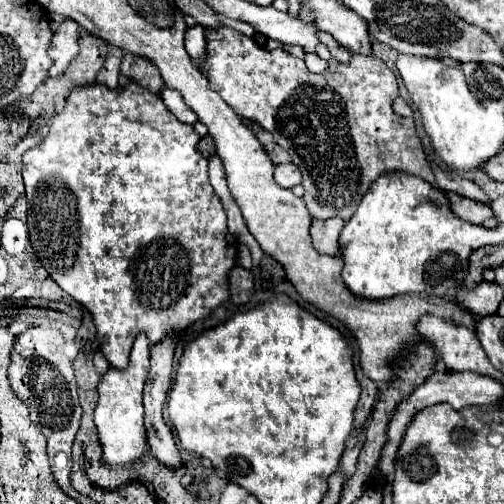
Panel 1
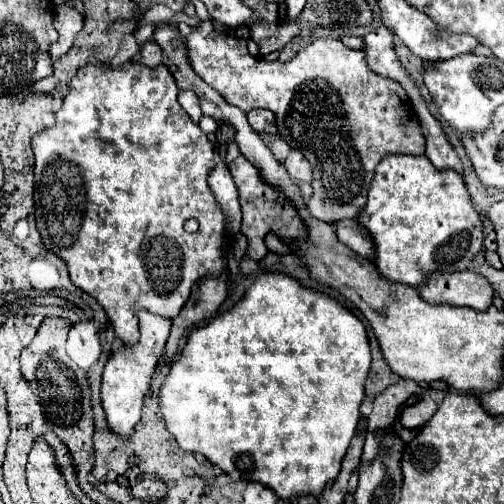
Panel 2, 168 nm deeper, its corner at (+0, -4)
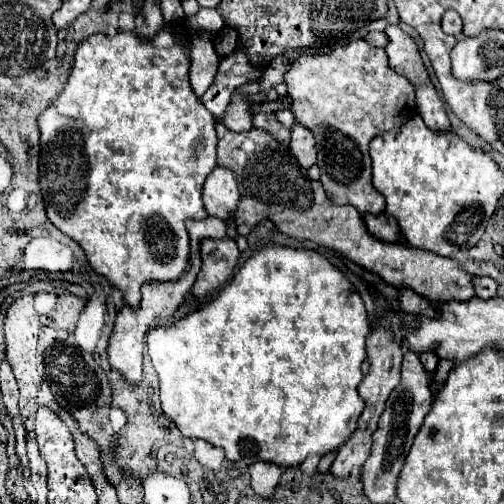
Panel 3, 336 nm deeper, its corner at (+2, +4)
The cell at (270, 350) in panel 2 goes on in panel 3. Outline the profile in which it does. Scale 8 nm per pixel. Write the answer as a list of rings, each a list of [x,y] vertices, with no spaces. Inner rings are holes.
[[[275,246],[275,248],[263,248],[255,256],[251,256],[239,268],[239,272],[233,276],[233,280],[217,294],[215,300],[207,302],[197,312],[187,314],[185,318],[177,320],[169,328],[151,330],[147,336],[147,346],[149,346],[151,362],[159,374],[161,410],[181,430],[181,434],[185,438],[201,438],[213,446],[223,448],[227,460],[231,460],[231,462],[245,462],[247,466],[251,466],[253,462],[271,462],[281,468],[295,468],[307,456],[311,456],[311,454],[325,456],[329,452],[335,452],[343,442],[349,440],[349,436],[357,424],[357,418],[363,412],[363,400],[357,394],[357,386],[363,380],[361,364],[367,358],[367,346],[365,346],[367,334],[369,334],[369,324],[367,324],[365,306],[363,306],[359,294],[351,288],[351,284],[343,278],[343,274],[337,268],[333,268],[317,252]]]

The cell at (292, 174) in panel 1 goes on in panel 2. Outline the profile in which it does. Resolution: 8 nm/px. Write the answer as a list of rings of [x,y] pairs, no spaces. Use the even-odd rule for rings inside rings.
[[[291,150],[287,160],[285,160],[285,168],[289,172],[291,178],[299,180],[299,182],[311,182],[313,174],[311,174],[311,168],[309,168],[309,162],[305,160],[303,152],[301,150]]]

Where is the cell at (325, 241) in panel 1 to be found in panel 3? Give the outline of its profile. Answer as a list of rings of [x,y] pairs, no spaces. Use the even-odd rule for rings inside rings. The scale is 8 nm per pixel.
[[[365,214],[363,216],[363,222],[365,222],[365,228],[367,232],[381,240],[381,242],[403,242],[399,240],[399,230],[397,230],[397,224],[395,224],[395,218],[387,216],[387,214]]]

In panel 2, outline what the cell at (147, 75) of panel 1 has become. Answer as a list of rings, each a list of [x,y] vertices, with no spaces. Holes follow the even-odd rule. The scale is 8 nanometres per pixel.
[[[147,40],[147,42],[141,46],[139,54],[137,54],[133,60],[135,60],[135,62],[141,62],[141,64],[145,64],[145,66],[149,66],[149,68],[155,68],[155,66],[159,66],[159,62],[161,62],[161,48],[159,48],[153,40]]]

